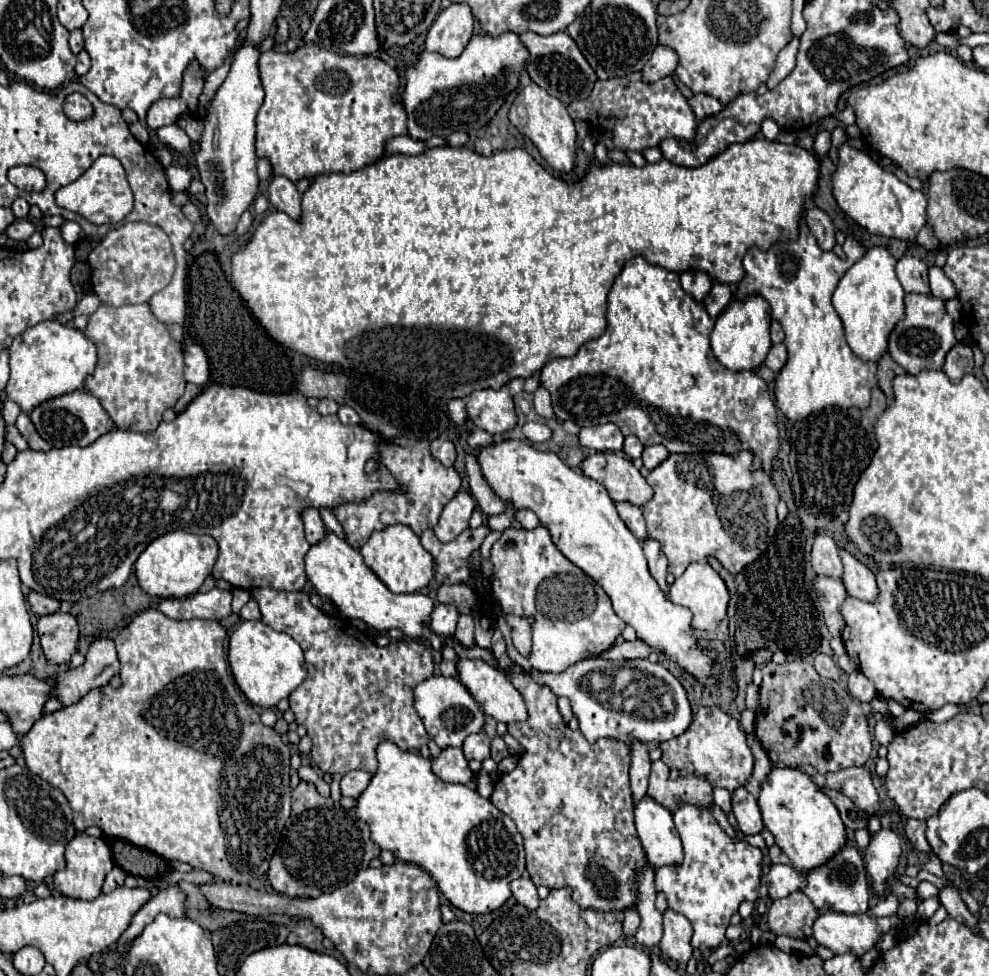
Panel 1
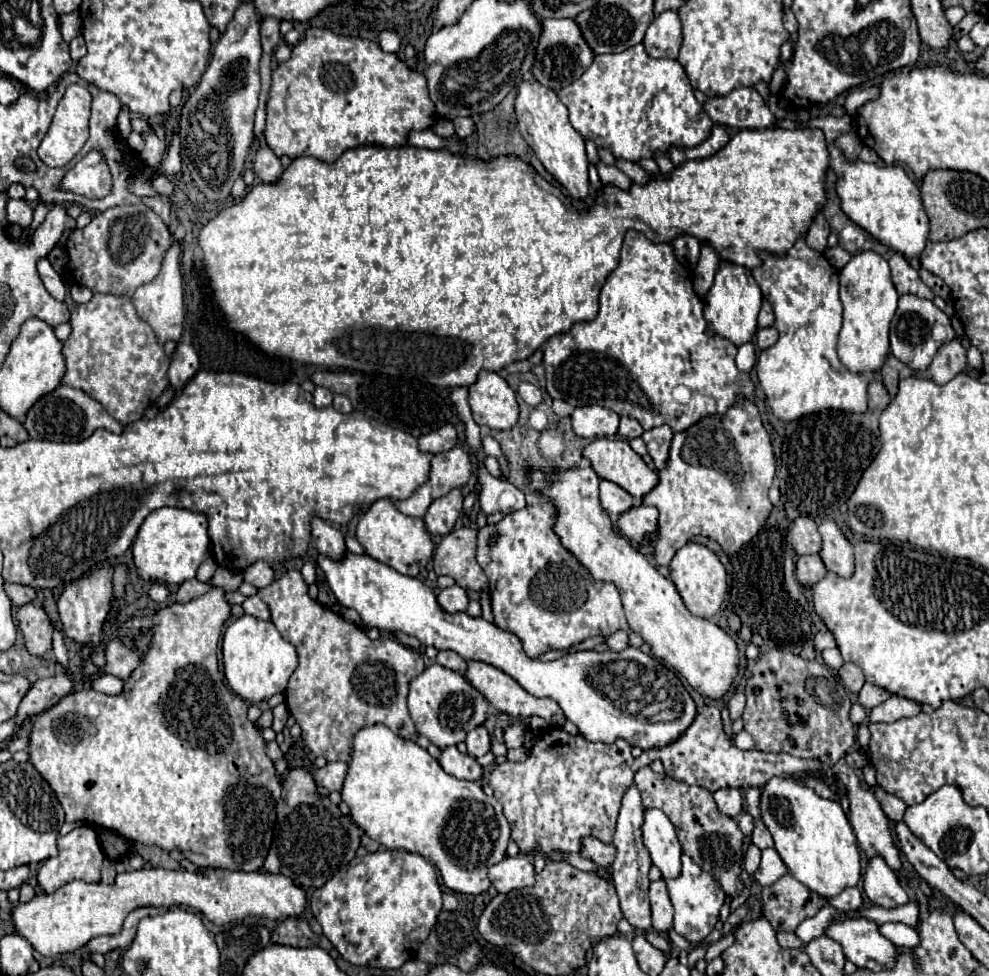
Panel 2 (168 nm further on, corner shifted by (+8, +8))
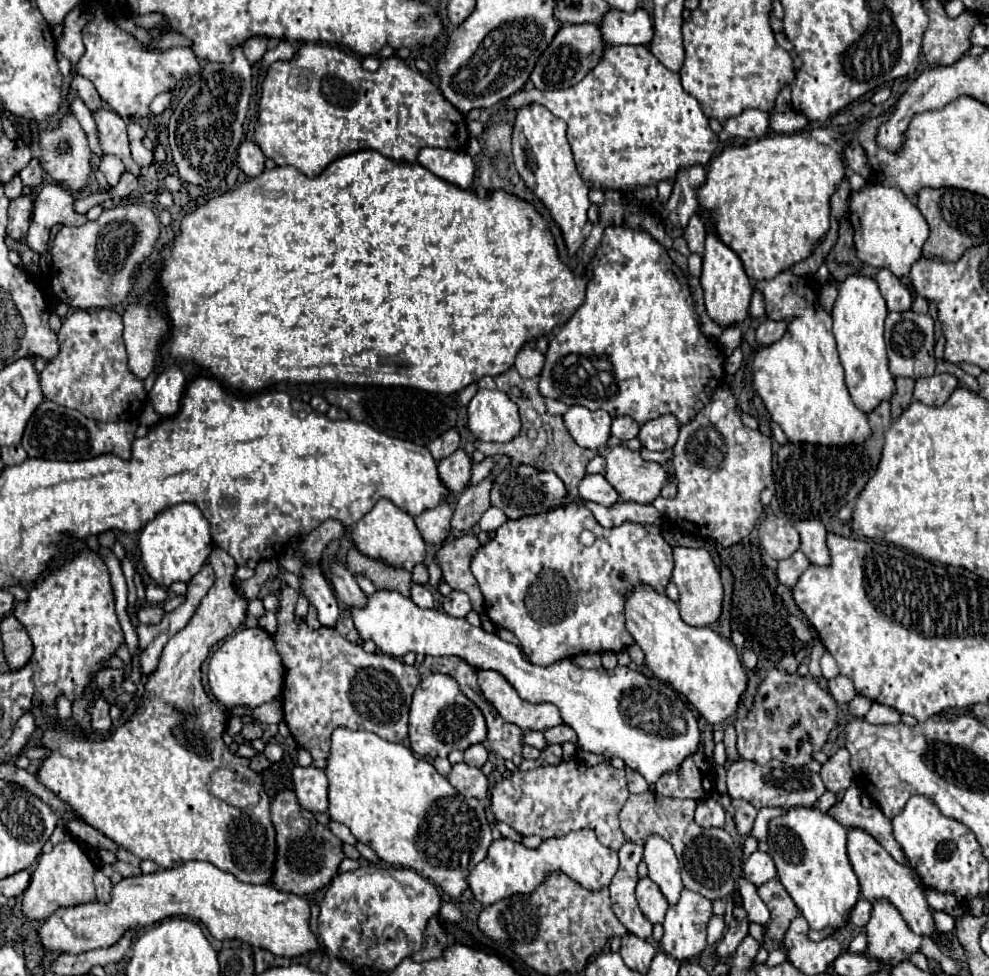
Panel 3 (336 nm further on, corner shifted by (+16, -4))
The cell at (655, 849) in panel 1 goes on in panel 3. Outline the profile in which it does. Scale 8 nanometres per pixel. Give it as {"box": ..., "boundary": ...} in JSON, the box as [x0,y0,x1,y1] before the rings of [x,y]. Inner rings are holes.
{"box":[644,835,684,905],"boundary":[[[650,835],[644,845],[644,861],[648,865],[648,877],[660,887],[666,901],[676,905],[684,883],[680,879],[680,865],[672,845],[668,845],[668,841],[658,835]]]}

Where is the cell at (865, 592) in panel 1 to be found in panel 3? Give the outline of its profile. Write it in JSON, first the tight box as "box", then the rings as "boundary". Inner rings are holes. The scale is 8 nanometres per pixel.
{"box":[794,519,830,565],"boundary":[[[816,519],[796,521],[794,527],[800,533],[800,551],[810,559],[810,563],[828,565],[830,555],[826,547],[826,527]]]}

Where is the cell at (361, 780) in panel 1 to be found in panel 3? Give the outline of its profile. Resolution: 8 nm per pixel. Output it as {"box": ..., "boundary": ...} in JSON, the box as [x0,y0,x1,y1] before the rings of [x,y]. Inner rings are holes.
{"box":[292,767,328,813],"boundary":[[[300,767],[292,769],[292,783],[296,783],[296,797],[300,805],[312,813],[326,813],[328,809],[328,779],[322,769]]]}

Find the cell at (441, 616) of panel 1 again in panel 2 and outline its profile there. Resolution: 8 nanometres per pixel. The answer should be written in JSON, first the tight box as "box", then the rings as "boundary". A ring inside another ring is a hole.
{"box":[436,585,468,613],"boundary":[[[460,585],[442,589],[436,599],[438,599],[438,605],[446,613],[460,613],[460,611],[464,611],[468,607],[468,595],[466,595],[466,591]]]}

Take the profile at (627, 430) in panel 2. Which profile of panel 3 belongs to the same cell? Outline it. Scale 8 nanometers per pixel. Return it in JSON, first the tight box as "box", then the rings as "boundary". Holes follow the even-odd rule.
{"box":[612,417,640,441],"boundary":[[[616,417],[612,421],[612,435],[620,437],[622,441],[636,437],[638,431],[640,431],[640,427],[636,425],[636,421],[632,421],[632,417]]]}

